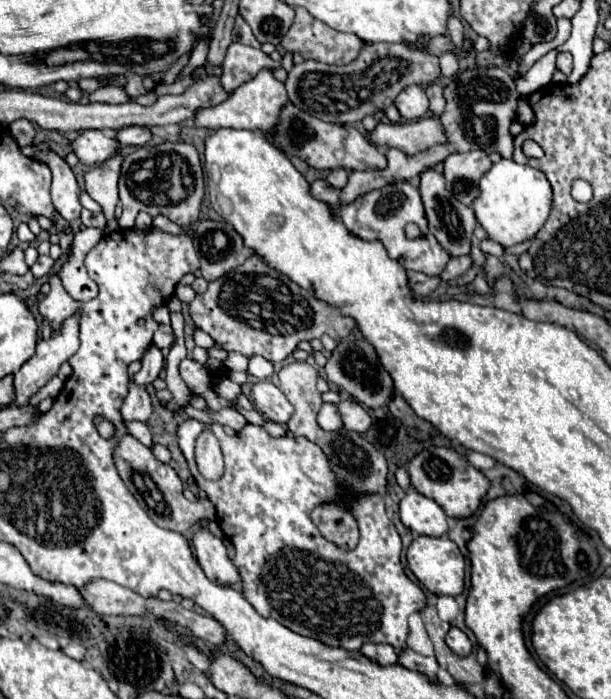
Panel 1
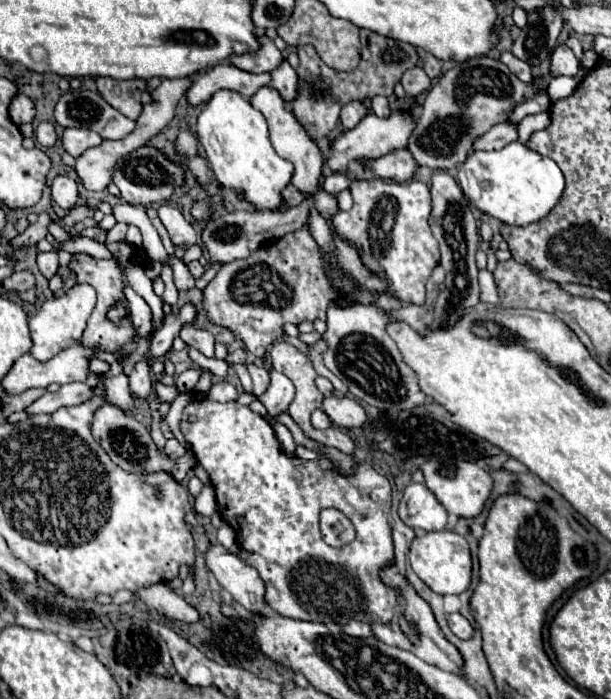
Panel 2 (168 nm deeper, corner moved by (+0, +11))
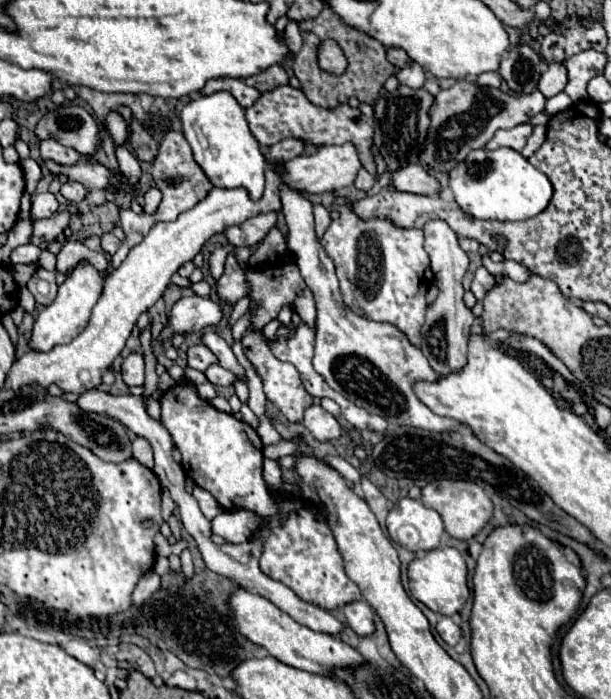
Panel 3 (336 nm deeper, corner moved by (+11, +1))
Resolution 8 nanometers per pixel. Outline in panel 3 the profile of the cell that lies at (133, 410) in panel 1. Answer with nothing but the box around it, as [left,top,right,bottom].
[122,355,144,387]

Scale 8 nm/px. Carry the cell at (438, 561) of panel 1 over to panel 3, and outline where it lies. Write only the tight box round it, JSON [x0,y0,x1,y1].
[408,547,470,615]

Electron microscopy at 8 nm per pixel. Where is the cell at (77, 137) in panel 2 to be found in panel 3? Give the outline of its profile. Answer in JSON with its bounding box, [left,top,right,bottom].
[40,139,82,165]

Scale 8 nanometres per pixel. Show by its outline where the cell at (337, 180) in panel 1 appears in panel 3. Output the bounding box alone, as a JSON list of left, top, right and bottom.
[314,203,332,237]

